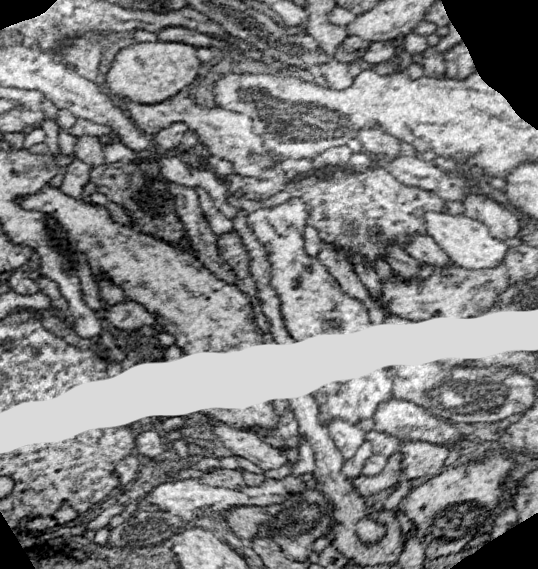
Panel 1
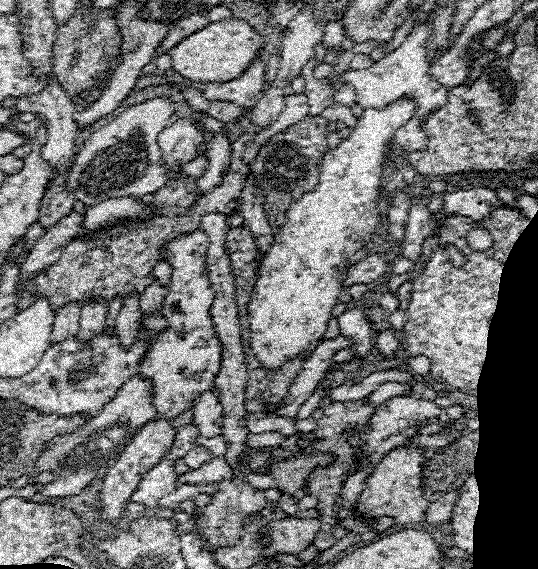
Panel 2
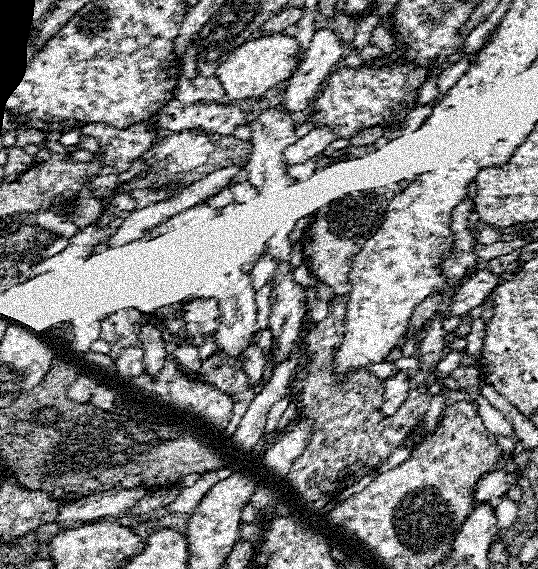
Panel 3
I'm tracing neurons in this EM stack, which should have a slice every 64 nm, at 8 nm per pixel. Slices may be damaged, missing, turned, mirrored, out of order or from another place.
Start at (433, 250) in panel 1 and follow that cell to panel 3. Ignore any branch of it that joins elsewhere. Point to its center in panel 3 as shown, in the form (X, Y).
(129, 364)

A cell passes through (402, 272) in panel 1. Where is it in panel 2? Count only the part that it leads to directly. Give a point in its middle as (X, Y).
(93, 314)

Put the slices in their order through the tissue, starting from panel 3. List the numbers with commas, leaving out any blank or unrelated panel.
3, 2, 1

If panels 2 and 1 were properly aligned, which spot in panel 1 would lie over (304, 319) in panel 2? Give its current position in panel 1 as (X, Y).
(200, 331)

